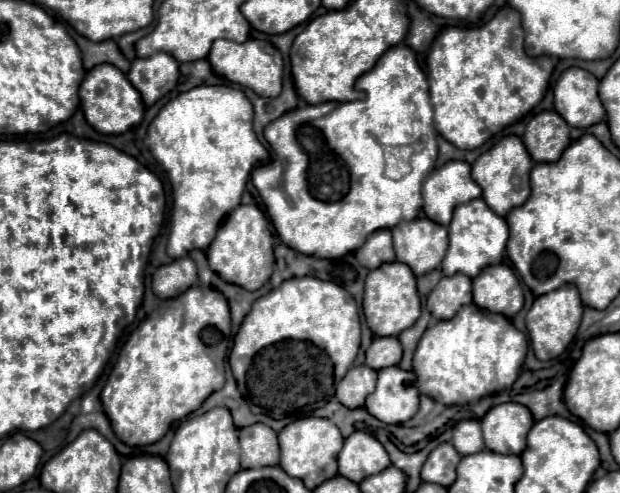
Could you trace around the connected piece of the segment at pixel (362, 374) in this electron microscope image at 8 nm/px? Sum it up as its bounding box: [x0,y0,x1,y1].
[336,366,376,408]

